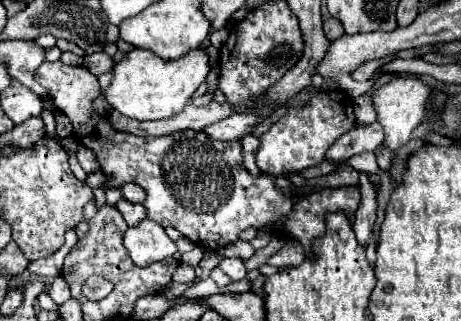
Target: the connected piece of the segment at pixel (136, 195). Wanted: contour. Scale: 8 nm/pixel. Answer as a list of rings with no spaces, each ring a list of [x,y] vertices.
[[[123,184],[121,192],[123,192],[123,198],[129,202],[143,202],[145,200],[145,192],[143,192],[143,188],[139,188],[139,184]]]

